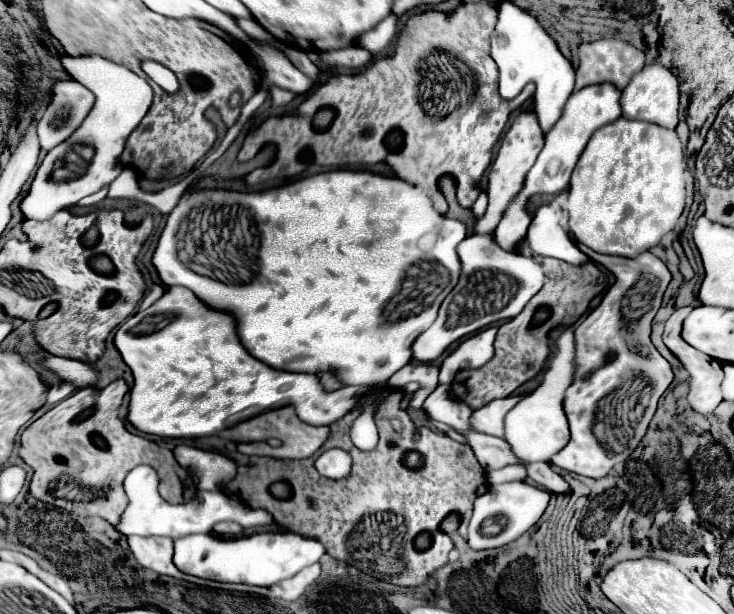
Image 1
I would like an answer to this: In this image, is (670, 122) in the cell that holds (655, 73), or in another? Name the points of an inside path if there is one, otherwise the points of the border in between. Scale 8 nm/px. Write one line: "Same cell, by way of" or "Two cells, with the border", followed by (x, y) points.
Same cell, by way of (668, 114)

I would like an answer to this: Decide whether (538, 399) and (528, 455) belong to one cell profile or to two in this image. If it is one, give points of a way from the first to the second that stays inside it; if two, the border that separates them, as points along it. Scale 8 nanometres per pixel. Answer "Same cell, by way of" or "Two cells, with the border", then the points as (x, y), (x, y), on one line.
Same cell, by way of (524, 427)

